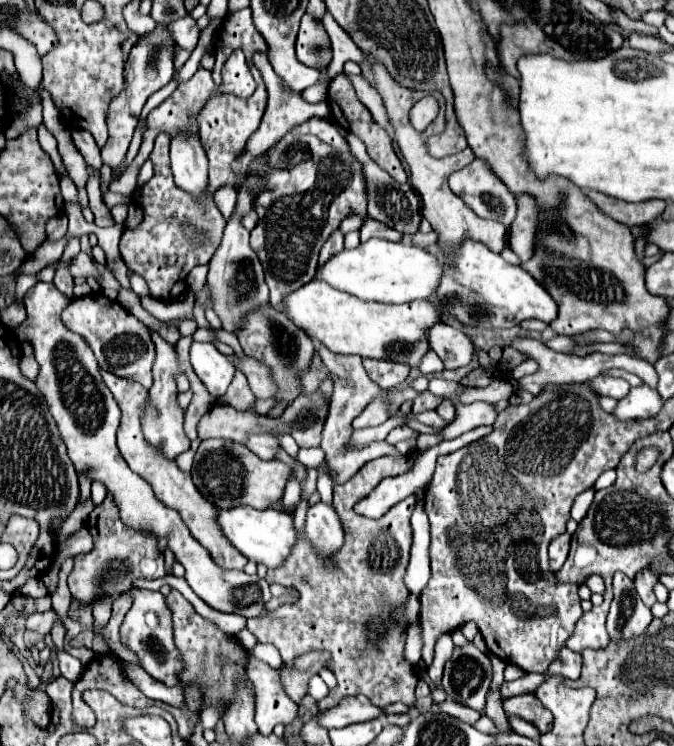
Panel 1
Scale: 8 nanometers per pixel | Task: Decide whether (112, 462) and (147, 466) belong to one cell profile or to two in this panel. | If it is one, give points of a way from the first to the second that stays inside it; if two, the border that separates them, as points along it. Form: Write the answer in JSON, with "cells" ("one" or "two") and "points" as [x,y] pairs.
{"cells":"two","points":[[120,424],[117,430],[117,446],[121,456],[126,460],[128,467],[134,473],[137,473],[150,483],[156,497],[163,503]]}

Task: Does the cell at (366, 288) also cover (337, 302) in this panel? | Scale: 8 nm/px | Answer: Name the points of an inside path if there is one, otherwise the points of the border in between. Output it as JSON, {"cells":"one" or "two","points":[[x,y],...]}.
{"cells":"two","points":[[315,278],[318,281],[325,281],[325,284],[338,289],[338,291],[358,297],[362,301],[402,304],[428,299]]}

